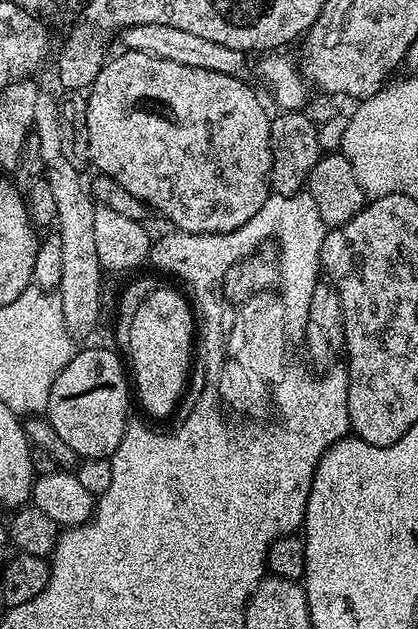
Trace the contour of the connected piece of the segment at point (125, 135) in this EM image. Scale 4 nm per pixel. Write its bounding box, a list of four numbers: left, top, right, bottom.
[87,51,272,236]

